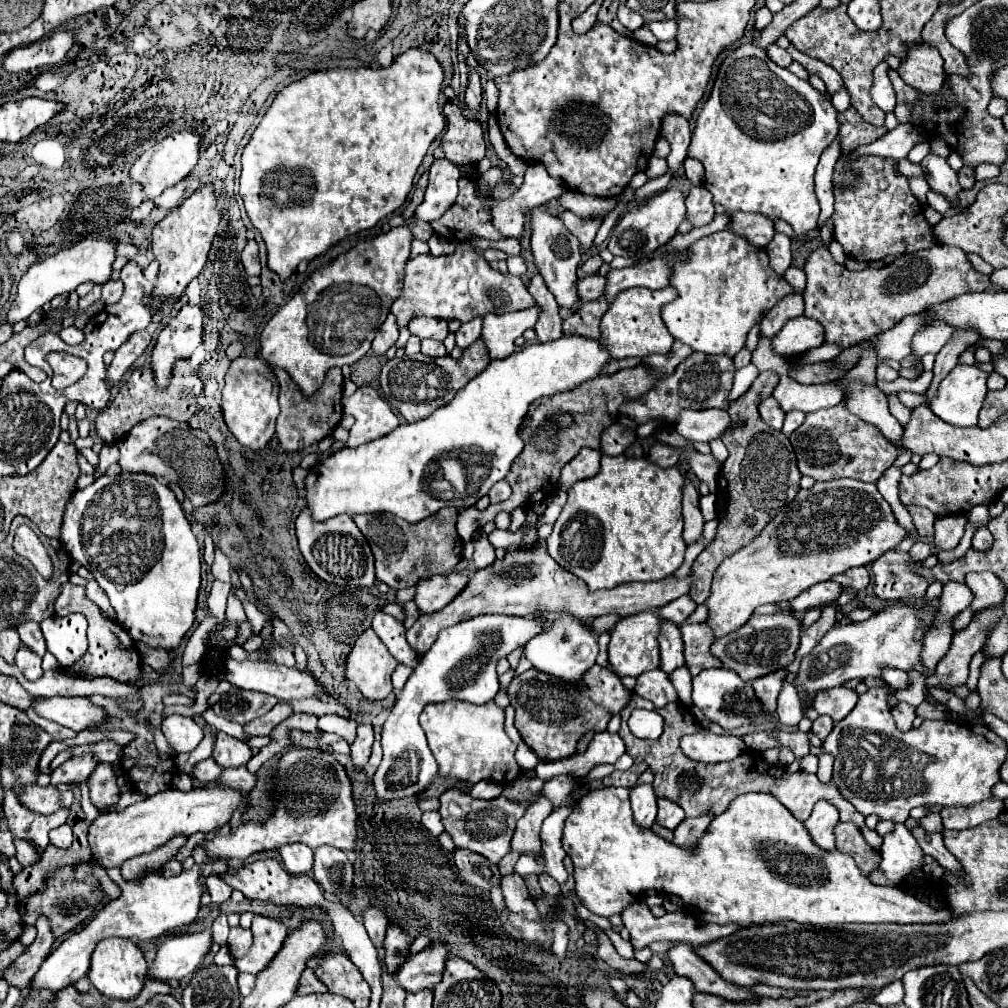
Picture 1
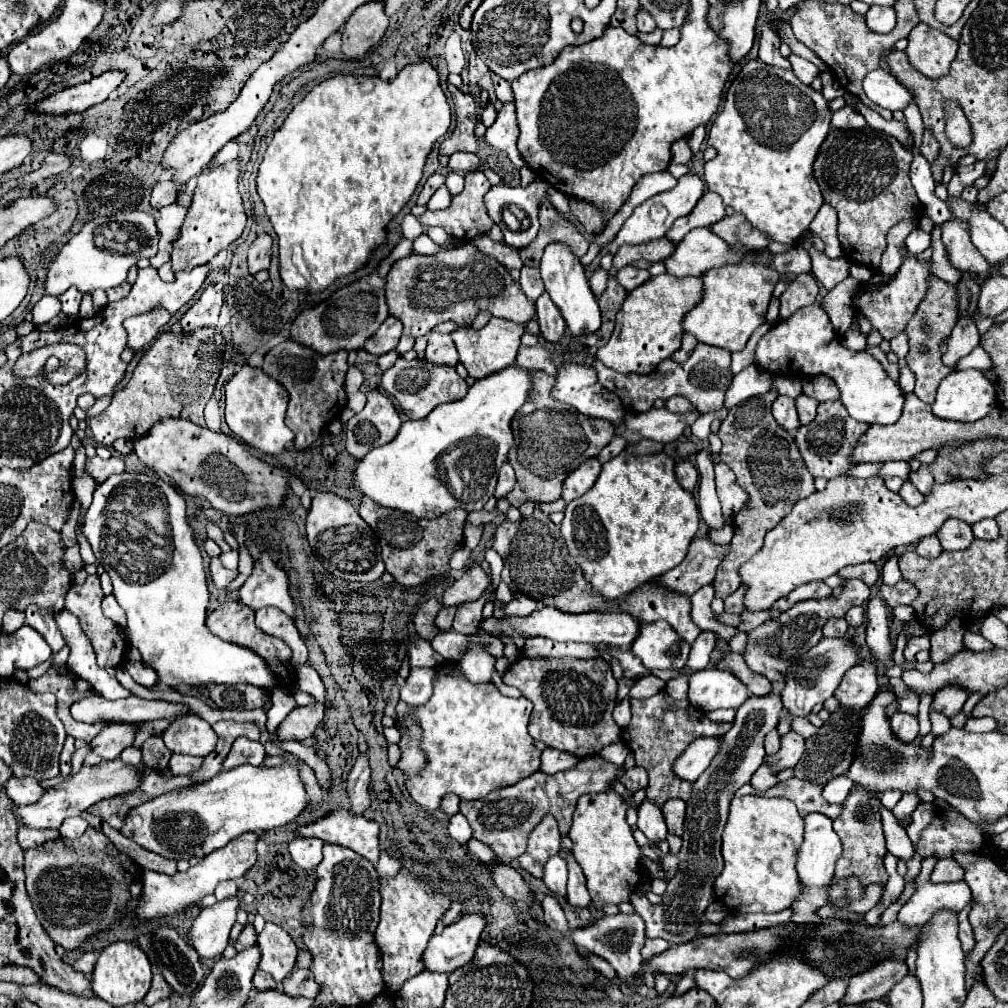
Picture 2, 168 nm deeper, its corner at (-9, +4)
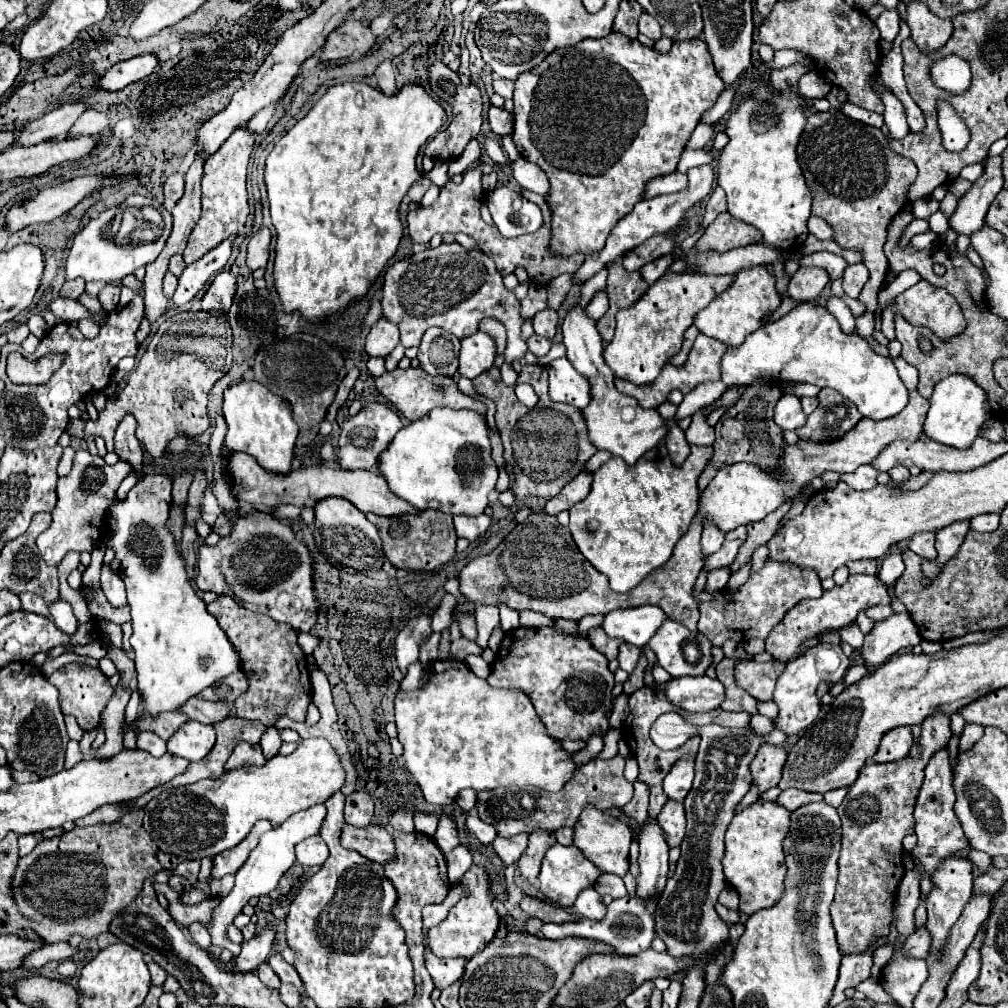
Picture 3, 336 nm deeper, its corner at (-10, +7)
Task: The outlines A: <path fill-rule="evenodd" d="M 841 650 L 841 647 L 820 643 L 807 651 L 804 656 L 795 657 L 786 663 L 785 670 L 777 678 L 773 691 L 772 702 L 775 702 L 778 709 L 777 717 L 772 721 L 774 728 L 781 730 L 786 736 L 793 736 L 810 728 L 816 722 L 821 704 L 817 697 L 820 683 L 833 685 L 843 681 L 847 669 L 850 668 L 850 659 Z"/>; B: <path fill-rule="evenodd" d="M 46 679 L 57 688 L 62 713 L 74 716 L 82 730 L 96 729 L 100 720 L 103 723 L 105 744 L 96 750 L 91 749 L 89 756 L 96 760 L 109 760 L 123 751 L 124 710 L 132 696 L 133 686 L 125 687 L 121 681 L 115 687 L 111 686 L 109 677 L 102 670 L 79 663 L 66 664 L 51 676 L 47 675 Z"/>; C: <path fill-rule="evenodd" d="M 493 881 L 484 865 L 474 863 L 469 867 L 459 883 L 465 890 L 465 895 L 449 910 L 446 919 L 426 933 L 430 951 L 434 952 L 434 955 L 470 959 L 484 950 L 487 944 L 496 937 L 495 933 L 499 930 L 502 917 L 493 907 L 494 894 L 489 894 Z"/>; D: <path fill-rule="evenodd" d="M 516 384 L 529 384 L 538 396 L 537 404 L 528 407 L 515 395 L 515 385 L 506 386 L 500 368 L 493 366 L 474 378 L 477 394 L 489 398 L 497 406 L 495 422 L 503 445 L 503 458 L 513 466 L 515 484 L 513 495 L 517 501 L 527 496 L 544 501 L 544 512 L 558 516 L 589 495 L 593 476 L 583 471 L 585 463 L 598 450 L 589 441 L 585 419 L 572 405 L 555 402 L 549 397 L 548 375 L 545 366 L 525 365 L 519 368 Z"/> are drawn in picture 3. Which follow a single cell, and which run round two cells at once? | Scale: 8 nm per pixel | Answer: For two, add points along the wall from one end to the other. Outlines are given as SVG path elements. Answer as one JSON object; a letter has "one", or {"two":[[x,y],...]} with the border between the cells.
{"A":"one","B":{"two":[[114,687],[108,702],[100,711],[100,719]]},"C":"one","D":{"two":[[582,471],[579,471],[554,496],[544,502]]}}

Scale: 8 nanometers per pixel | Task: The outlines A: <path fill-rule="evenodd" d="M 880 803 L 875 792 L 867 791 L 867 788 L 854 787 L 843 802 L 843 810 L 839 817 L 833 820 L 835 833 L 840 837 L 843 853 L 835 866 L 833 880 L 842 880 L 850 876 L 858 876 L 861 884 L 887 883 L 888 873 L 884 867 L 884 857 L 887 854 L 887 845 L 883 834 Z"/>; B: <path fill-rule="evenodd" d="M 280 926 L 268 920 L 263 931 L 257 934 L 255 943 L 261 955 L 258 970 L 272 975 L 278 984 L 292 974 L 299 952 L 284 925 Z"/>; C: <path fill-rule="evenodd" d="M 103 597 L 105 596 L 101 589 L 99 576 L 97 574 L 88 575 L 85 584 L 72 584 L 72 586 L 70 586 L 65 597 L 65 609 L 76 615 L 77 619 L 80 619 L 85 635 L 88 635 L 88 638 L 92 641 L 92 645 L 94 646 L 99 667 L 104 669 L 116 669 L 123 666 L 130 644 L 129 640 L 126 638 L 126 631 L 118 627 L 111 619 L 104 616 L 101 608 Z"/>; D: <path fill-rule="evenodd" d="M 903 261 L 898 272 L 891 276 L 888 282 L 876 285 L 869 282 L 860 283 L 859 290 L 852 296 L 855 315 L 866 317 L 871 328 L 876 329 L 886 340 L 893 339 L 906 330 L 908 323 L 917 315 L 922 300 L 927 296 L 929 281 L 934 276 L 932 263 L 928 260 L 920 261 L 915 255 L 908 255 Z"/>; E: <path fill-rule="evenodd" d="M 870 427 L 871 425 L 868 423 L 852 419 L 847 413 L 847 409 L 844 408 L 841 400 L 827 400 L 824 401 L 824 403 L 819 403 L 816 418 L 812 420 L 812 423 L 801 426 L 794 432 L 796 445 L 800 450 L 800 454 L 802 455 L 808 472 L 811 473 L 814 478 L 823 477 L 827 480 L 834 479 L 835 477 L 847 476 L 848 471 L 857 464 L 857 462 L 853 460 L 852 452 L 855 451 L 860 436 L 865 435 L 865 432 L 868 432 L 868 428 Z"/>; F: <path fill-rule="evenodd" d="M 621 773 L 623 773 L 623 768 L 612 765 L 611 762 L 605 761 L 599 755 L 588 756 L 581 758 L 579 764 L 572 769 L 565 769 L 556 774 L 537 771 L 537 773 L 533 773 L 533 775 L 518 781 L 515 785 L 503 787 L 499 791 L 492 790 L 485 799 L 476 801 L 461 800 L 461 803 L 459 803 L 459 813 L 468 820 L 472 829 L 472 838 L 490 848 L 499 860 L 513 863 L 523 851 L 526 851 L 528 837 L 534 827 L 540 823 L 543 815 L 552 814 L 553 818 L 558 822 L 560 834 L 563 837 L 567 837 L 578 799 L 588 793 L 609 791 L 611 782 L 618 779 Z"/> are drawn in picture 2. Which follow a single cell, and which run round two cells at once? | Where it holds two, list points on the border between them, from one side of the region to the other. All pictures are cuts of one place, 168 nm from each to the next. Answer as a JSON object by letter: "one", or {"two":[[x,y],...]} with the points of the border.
{"A":"one","B":"one","C":"one","D":"one","E":"one","F":"one"}

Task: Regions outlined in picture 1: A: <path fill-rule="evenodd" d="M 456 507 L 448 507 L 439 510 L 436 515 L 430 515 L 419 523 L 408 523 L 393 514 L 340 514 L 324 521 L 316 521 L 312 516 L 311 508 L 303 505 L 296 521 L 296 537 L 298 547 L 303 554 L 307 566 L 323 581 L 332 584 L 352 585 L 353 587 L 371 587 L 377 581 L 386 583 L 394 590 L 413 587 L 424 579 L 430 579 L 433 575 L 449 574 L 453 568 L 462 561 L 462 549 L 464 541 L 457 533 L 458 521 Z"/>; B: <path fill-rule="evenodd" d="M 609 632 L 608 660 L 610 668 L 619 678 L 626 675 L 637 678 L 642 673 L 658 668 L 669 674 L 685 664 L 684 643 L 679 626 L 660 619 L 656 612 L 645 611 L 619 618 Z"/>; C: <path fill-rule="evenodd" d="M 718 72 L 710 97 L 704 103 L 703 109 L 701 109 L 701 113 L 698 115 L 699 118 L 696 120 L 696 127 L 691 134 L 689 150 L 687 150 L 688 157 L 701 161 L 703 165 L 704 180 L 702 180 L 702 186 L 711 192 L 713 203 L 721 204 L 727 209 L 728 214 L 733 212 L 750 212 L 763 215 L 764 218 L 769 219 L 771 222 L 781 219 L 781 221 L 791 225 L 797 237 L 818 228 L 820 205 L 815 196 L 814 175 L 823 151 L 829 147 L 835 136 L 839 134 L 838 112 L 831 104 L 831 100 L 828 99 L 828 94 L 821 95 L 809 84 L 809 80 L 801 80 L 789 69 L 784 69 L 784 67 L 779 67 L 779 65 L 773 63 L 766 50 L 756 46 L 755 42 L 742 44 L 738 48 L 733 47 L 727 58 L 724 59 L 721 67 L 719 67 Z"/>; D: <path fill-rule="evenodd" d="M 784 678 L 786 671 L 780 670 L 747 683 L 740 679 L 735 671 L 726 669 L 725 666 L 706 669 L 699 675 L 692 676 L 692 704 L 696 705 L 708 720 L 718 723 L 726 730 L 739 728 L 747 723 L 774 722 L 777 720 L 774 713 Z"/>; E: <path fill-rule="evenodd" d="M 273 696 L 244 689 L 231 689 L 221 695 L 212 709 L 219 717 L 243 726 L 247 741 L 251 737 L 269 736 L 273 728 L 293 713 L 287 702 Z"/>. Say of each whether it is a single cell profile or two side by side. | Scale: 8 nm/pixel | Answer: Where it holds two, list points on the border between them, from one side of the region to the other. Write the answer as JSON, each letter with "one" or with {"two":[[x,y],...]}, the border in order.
{"A":{"two":[[352,516],[354,524],[363,535],[372,552],[375,578],[377,580]]},"B":{"two":[[662,620],[658,626],[660,667]]},"C":"one","D":{"two":[[750,683],[760,705],[773,716]]},"E":{"two":[[283,702],[275,704],[265,714],[241,725]]}}

